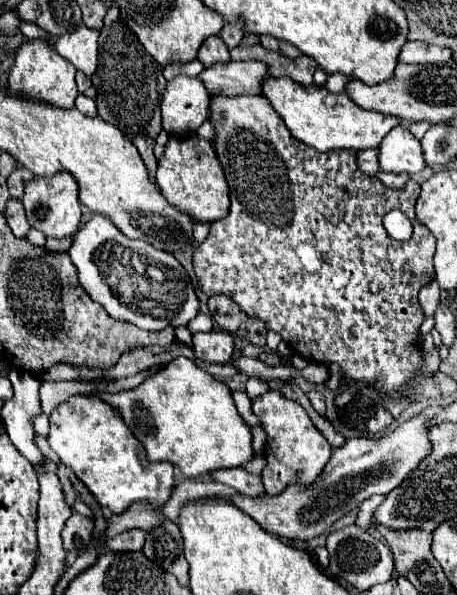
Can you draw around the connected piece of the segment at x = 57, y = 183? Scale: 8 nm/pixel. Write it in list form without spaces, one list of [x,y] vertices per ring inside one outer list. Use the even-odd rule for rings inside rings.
[[[57,173],[53,177],[35,177],[25,185],[23,207],[27,211],[27,219],[33,229],[45,233],[45,237],[65,239],[73,237],[79,229],[81,209],[77,199],[77,183],[69,173]]]

